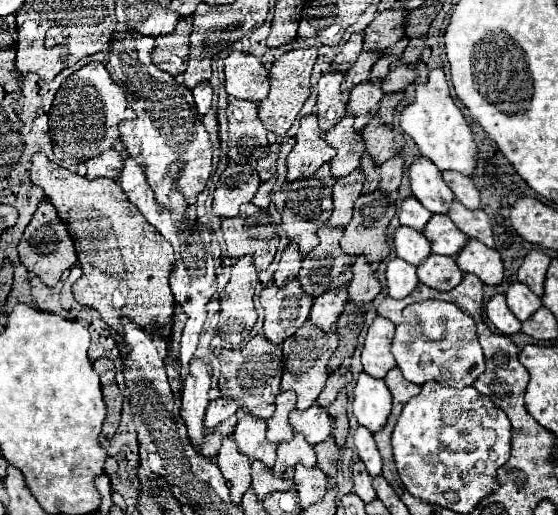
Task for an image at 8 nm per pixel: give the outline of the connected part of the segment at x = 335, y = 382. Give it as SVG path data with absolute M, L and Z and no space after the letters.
M339 367L337 371L333 371L333 373L329 375L327 385L325 385L325 389L321 391L321 395L317 397L315 403L317 403L319 407L329 407L329 405L333 403L333 399L337 397L337 393L339 393L343 387L347 387L351 381L353 381L351 371L349 371L347 367Z

